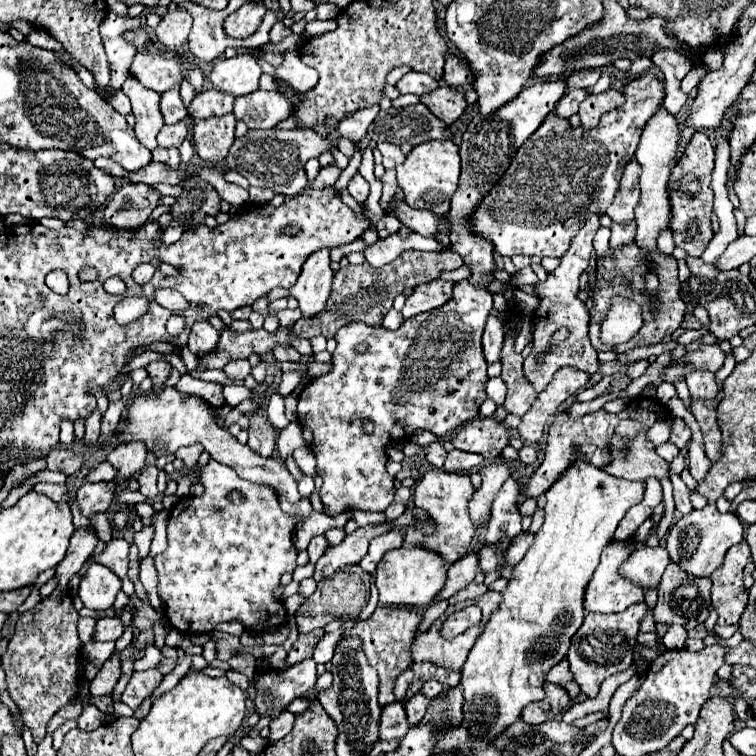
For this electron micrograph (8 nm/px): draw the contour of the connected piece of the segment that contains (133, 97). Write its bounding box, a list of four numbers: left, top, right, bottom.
[121,78,163,150]

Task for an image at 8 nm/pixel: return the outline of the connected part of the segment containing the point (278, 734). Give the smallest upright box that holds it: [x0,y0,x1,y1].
[269,711,295,743]

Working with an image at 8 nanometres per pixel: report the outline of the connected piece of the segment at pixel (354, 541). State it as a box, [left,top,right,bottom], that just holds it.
[313,524,385,582]

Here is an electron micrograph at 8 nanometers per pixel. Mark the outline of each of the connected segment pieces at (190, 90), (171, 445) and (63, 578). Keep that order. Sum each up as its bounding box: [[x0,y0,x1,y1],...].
[[181,69,199,108],[117,388,313,520],[1,528,97,744]]

